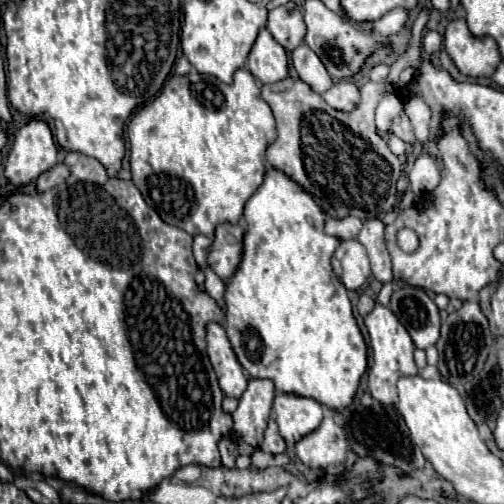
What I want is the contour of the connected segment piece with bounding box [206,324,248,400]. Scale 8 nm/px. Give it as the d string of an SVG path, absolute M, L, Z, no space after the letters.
M210 324L206 340L208 340L208 356L216 370L222 392L230 398L240 400L242 392L248 386L248 378L244 368L236 360L236 354L226 338L224 328L220 324Z

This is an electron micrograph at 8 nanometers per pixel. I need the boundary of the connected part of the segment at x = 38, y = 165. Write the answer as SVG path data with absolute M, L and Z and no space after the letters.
M30 120L14 138L6 158L4 174L14 186L24 186L36 180L42 172L58 164L58 148L44 120Z

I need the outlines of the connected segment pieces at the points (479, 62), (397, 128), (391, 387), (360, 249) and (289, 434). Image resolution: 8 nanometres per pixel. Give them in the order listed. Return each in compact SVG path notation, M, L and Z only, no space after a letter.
M464 18L452 20L446 26L444 32L444 48L454 62L454 66L470 78L480 78L480 76L492 76L496 66L502 62L498 44L484 36L478 38L474 36Z
M398 114L392 124L390 124L390 132L396 134L398 138L404 140L404 144L408 148L412 148L416 144L416 138L414 138L414 130L412 130L412 124L410 124L410 118L406 114Z
M376 304L376 308L364 318L364 324L370 334L370 346L374 354L374 362L368 370L368 390L374 400L382 404L396 404L398 392L396 392L396 380L400 376L414 376L418 374L418 368L414 364L414 342L404 328L404 324L390 312L388 306Z
M352 238L340 242L336 248L336 258L342 264L342 282L348 290L358 290L370 276L370 262L364 246Z
M278 394L274 398L274 420L282 438L288 444L296 444L300 438L318 428L322 422L322 406L310 398Z

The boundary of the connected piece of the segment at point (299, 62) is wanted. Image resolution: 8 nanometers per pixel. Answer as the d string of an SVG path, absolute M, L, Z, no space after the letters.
M300 44L292 52L292 62L294 62L294 68L296 68L298 76L302 78L302 82L310 84L310 88L314 92L322 94L322 92L326 92L326 88L330 88L332 78L330 78L328 70L324 68L320 58L306 44Z

